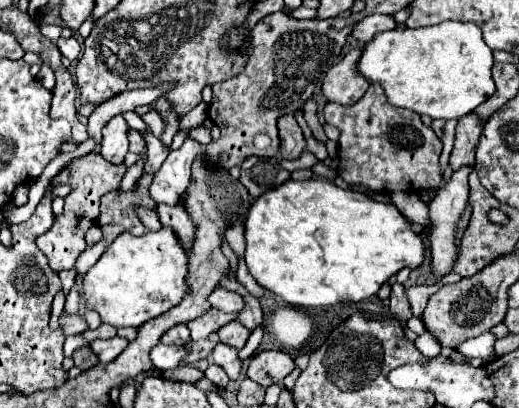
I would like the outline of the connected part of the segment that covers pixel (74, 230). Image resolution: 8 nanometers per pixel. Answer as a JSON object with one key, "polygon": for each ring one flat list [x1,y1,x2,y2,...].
{"polygon":[[89,152,87,156,83,156,75,162,71,162,69,166,65,166,63,172,53,180,53,184,59,184,63,180,67,180,67,184,75,184,73,192,65,198,65,212,61,216,57,216,53,228,49,232,45,232,43,236,39,236,39,240,37,240,39,250,43,250,43,254,49,258,49,266,55,272,75,268,75,262,77,262,79,254,87,248,87,244,83,240,85,230,91,228,91,224,97,224,101,196,119,188,125,170,127,168,123,164,115,166,115,164,103,160,103,156,97,156,97,152]]}

